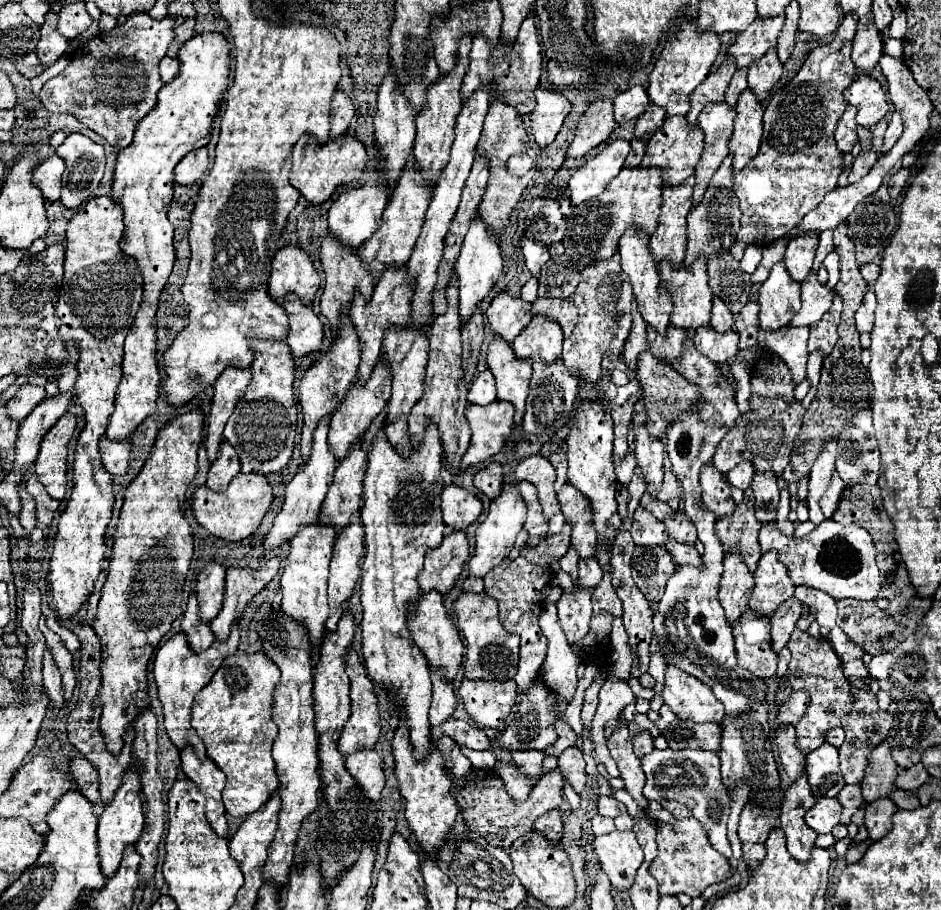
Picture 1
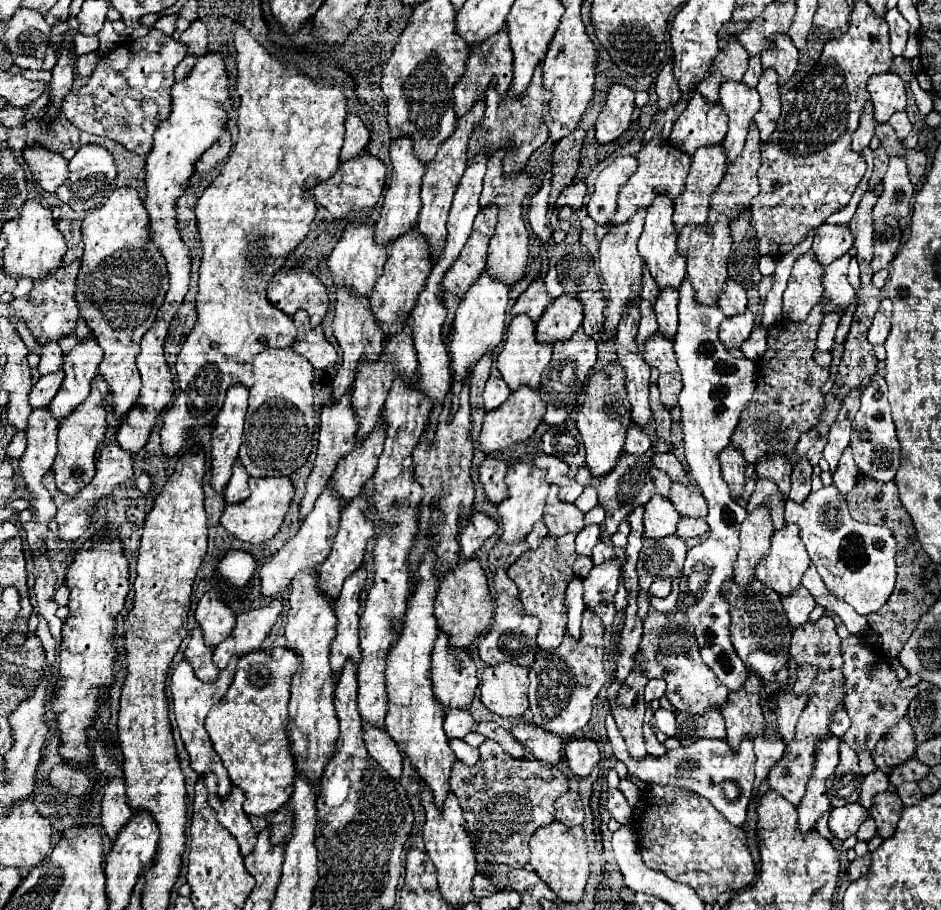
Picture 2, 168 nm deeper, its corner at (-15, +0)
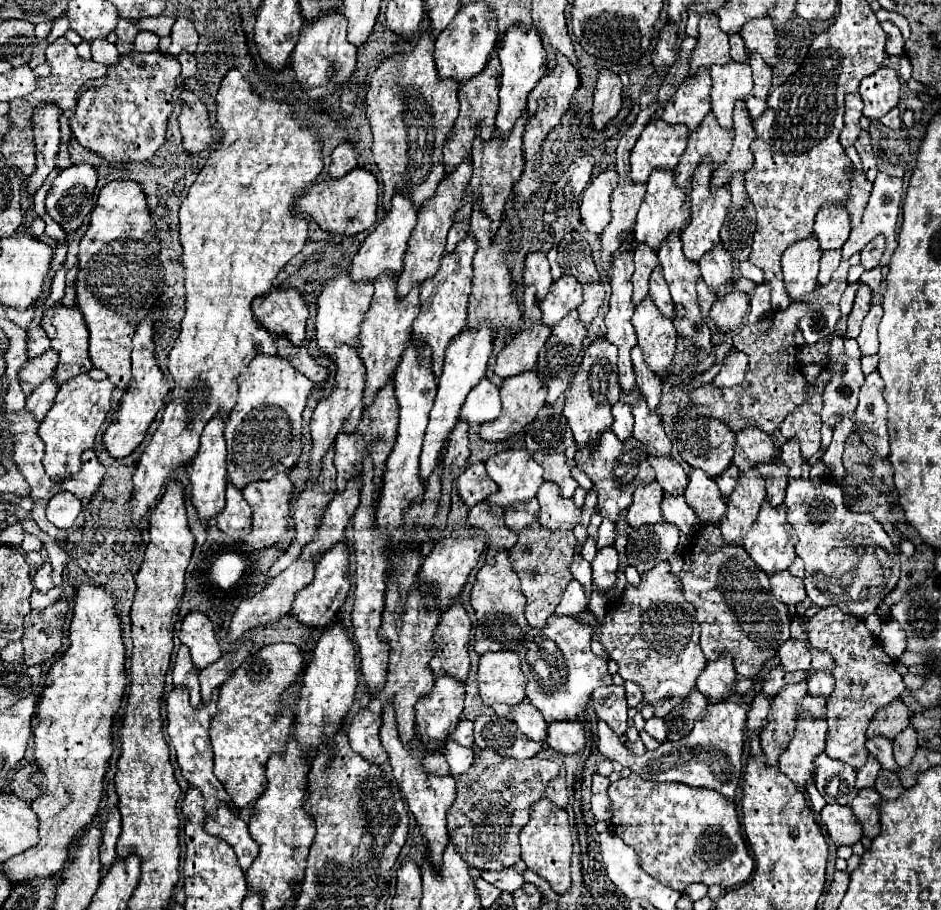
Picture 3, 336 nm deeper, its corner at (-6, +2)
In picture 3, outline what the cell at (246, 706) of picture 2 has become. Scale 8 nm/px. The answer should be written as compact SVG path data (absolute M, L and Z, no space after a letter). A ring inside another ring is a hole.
M290 643L266 645L248 657L248 667L242 665L234 671L220 689L218 713L210 725L210 741L214 749L214 775L220 779L228 795L238 809L256 801L268 779L264 775L266 761L272 755L286 751L286 739L290 737L292 711L284 711L280 697L290 685L298 681L302 669L306 669L306 653ZM248 669L248 671L246 671ZM280 713L280 719L276 719Z

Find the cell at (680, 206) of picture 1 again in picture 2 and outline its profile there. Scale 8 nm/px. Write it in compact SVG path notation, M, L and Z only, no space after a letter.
M723 147L697 149L691 159L691 171L687 175L685 191L675 199L673 223L677 233L685 225L705 225L709 217L709 201L717 185L727 171Z

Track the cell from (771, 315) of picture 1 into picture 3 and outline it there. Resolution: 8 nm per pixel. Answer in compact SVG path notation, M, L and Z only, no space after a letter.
M814 235L798 243L792 243L784 251L782 273L784 273L786 289L794 301L810 293L818 285L816 275L820 269L820 255L822 255L822 249Z

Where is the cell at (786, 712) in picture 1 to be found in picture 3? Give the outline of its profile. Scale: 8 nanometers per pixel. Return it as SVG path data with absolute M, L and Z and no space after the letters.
M788 639L786 643L782 643L782 647L778 649L778 657L782 661L782 667L786 667L786 671L810 667L808 643L802 643L802 641L796 641L796 639Z

